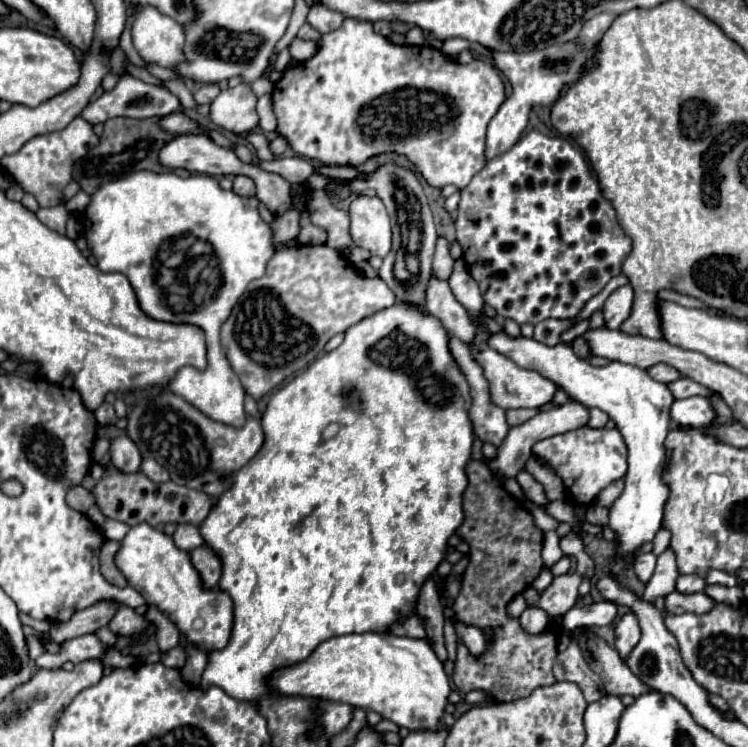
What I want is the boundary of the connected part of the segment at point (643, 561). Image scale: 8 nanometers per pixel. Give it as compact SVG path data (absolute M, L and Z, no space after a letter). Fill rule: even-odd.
M652 552L634 558L634 572L636 572L636 576L642 582L648 582L650 580L650 576L654 572L654 566L656 566L656 556Z

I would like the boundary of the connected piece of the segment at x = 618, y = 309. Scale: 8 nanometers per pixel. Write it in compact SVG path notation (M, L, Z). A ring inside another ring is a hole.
M630 284L620 286L608 296L608 300L602 306L602 314L608 330L618 330L620 324L628 318L628 312L632 310L632 300L634 300L634 290Z

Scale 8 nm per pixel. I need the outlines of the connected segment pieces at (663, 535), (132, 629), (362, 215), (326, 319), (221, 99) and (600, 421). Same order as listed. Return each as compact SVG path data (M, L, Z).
M662 528L658 534L656 534L656 538L652 540L652 544L654 544L654 554L656 556L660 556L666 548L668 548L668 544L670 544L670 532L666 530L666 528Z
M118 606L108 626L118 636L130 636L130 634L136 634L136 632L144 630L148 626L148 622L144 620L144 616L136 614L132 608Z
M354 198L350 206L350 220L350 234L356 246L366 248L372 256L380 258L390 252L390 220L380 198Z
M298 246L292 250L278 250L266 268L266 274L252 280L238 304L234 306L230 318L222 326L222 348L232 370L238 374L244 390L252 398L262 398L272 388L276 388L286 376L310 364L322 350L324 344L338 332L346 332L356 322L374 316L376 312L394 306L396 298L392 290L380 278L366 278L356 272L352 262L344 258L338 250L322 246Z
M248 84L222 90L210 104L210 120L234 134L248 132L258 126L256 114L256 94Z
M590 408L590 420L587 423L590 428L604 428L606 422L608 422L608 414L606 412L602 412L598 408Z

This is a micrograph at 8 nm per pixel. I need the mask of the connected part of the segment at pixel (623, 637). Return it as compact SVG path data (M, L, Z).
M628 612L616 626L616 642L614 648L618 652L618 656L622 658L622 662L628 658L628 654L632 652L632 648L638 644L640 640L640 626L636 624L636 618Z

